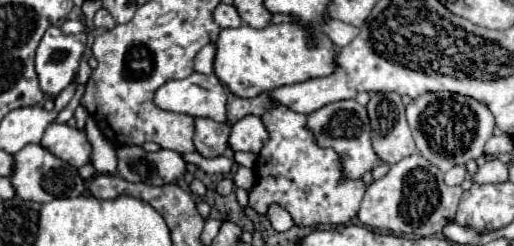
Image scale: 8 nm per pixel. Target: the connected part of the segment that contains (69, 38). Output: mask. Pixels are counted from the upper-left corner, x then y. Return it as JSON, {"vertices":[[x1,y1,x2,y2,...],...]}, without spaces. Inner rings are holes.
{"vertices":[[50,27,36,51,36,73,46,95,56,97,74,81,80,57,86,49,86,33,64,35,60,27]]}

